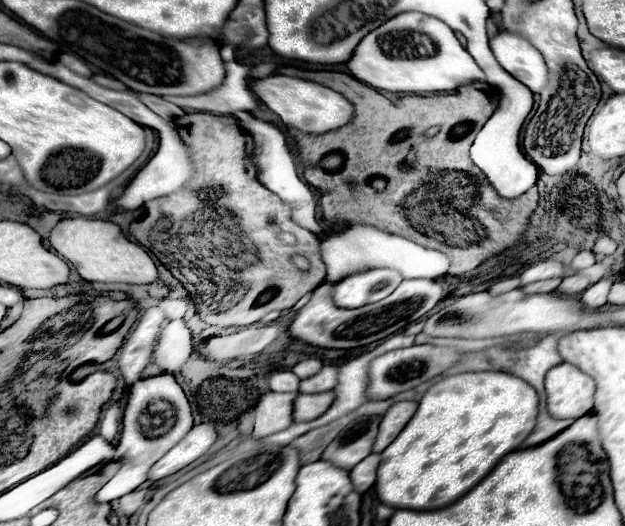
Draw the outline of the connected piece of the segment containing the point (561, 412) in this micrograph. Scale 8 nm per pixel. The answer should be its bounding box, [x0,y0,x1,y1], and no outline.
[546,364,596,418]

